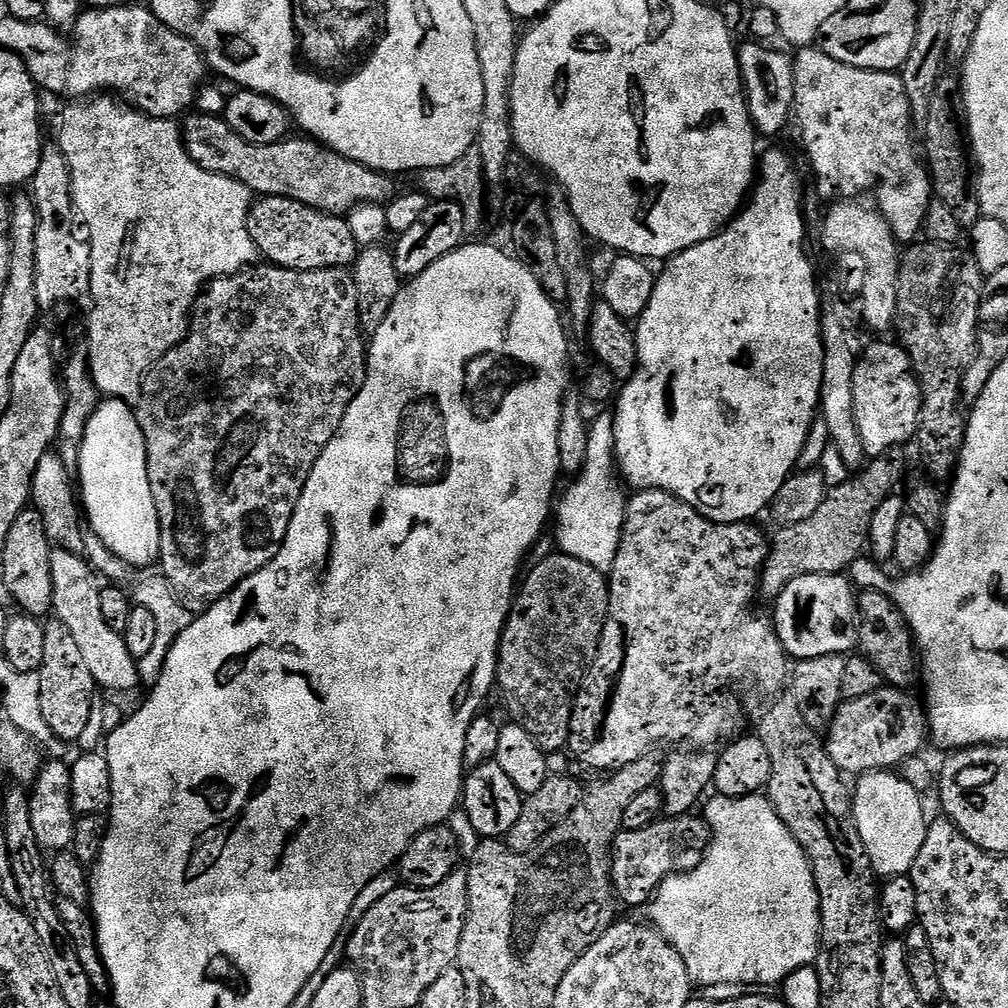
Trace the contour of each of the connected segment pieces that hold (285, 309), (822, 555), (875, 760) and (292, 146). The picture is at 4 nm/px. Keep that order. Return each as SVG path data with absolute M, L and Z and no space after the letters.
M253 266L236 276L220 276L200 293L192 310L188 335L148 371L140 398L134 404L138 426L142 426L142 434L146 438L150 490L154 494L160 523L158 568L170 586L174 586L178 602L182 602L182 606L193 614L205 612L211 604L217 604L223 596L265 568L280 553L296 513L298 498L302 498L302 490L310 478L310 470L314 470L314 462L318 462L322 450L326 450L342 426L342 418L346 418L350 402L354 402L368 377L366 329L360 319L358 286L351 271L348 268L323 268L299 272L275 266L260 267Z
M903 447L891 448L881 456L871 457L853 475L856 476L853 480L837 488L829 487L818 510L814 510L810 518L781 527L780 533L771 537L768 557L760 570L758 592L761 597L765 596L768 602L775 601L784 587L794 582L794 578L802 578L806 574L839 576L847 573L851 564L865 555L874 510L878 510L884 499L897 491L896 483L905 479L904 451Z
M885 686L874 690L874 694L866 694L866 698L843 701L826 729L826 747L834 766L838 766L840 771L849 777L859 778L865 772L899 769L906 758L917 755L924 740L926 744L928 722L921 701L911 700L908 695L909 693L903 688Z
M193 111L183 117L182 139L184 149L202 170L234 178L257 197L290 198L331 216L344 216L358 204L387 205L398 192L389 173L367 168L311 138L285 138L273 144L246 142L221 117Z

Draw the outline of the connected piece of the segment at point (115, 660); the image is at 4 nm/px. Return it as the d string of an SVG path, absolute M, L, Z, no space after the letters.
M53 547L50 574L54 574L52 612L55 619L61 620L66 630L70 630L97 685L112 692L132 692L136 687L141 687L138 662L126 648L123 635L114 631L102 615L102 580L87 559L64 548Z

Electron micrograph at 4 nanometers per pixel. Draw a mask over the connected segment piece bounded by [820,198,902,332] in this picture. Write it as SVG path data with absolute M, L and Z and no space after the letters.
M844 198L833 203L824 220L824 229L820 232L820 240L824 248L836 258L852 256L853 265L864 267L864 277L859 277L863 301L865 325L876 332L891 329L896 322L896 307L898 306L898 278L900 277L900 261L902 248L892 233L892 226L880 215L875 207L867 208L852 198Z

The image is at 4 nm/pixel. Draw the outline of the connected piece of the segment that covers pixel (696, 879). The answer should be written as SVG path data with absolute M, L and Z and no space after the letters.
M716 794L713 797L708 805L706 805L707 803L703 805L705 808L704 812L702 811L702 816L708 821L712 837L702 862L694 870L678 872L675 876L666 878L660 883L660 887L656 889L650 900L650 909L652 908L650 920L670 942L670 946L674 946L674 950L678 950L678 954L682 954L682 962L686 962L693 985L699 986L696 992L697 999L718 1002L742 996L744 988L738 984L776 984L776 986L780 986L783 985L786 977L794 974L794 970L815 965L816 955L820 949L820 903L808 855L802 850L802 846L797 840L792 837L790 830L782 822L782 818L778 818L771 800L760 794L738 797Z

